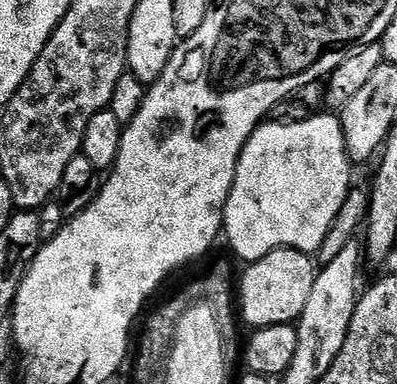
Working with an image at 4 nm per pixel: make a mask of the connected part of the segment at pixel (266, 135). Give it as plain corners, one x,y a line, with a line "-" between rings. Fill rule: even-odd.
317,114
307,121
259,124
238,159
234,185
226,203
224,240
226,236
231,250
242,262
259,260
277,248
298,248
307,254
317,253
352,189
350,168
352,161
346,152
346,130
337,115

